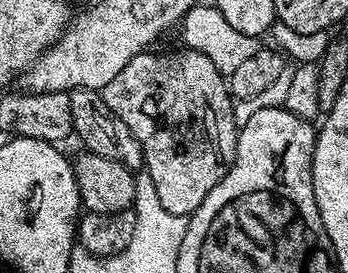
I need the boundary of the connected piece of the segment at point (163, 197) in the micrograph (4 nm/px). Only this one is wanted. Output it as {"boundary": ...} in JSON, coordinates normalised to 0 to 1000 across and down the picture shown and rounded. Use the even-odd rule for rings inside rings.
{"boundary":[[[422,179],[405,201],[379,209],[310,311],[287,337],[299,385],[402,516],[414,626],[431,637],[428,681],[448,692],[448,722],[471,766],[497,788],[543,795],[563,766],[575,766],[575,736],[621,692],[626,667],[655,634],[684,542],[690,469],[672,451],[675,366],[661,344],[652,278],[635,275],[586,209],[586,194],[520,179],[523,187],[466,187]]]}

